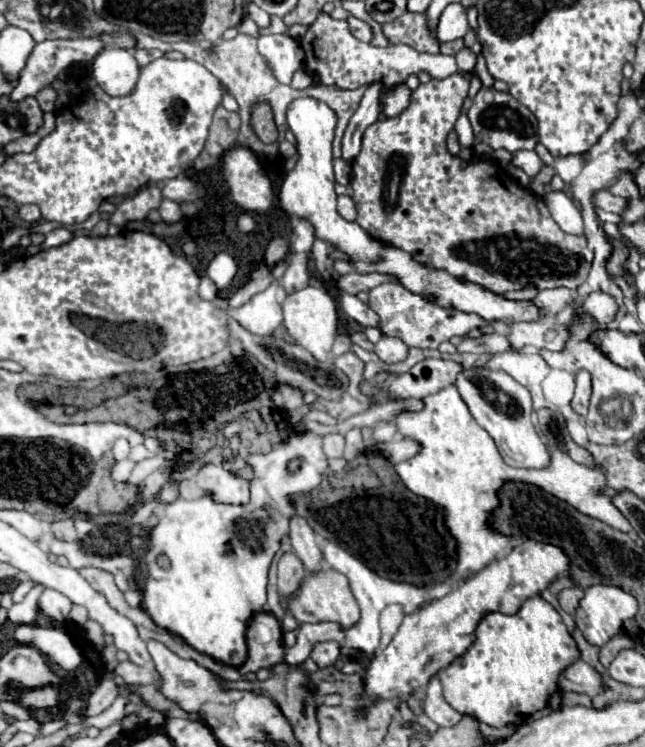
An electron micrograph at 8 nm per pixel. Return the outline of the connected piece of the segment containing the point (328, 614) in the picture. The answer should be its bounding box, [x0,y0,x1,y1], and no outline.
[288,568,360,628]

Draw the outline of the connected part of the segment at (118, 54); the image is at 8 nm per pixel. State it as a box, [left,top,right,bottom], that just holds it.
[92,48,140,96]

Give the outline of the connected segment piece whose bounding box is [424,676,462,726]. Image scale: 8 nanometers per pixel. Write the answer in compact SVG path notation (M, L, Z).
M434 676L428 682L426 688L426 700L424 700L424 712L430 720L434 720L438 726L454 726L456 722L460 722L462 714L456 712L442 696L442 686L440 680Z

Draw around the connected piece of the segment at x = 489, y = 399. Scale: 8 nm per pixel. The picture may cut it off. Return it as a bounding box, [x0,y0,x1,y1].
[456,368,550,468]

